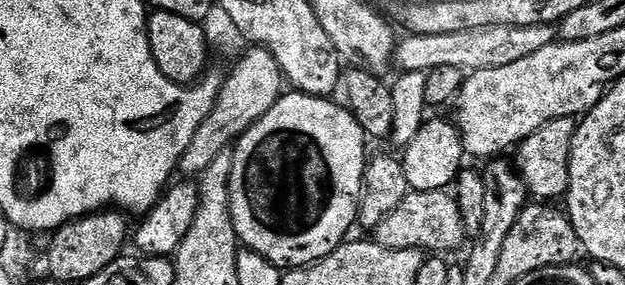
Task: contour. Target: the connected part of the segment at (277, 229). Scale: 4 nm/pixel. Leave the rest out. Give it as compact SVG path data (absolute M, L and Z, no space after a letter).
M298 92L284 93L283 97L277 100L277 104L273 104L273 108L269 108L269 112L265 112L265 116L257 120L257 124L253 124L253 128L249 128L239 137L239 141L233 147L235 159L231 173L231 215L235 225L235 237L246 249L265 256L265 260L280 268L302 268L329 257L336 248L343 245L350 235L347 233L350 232L351 225L354 227L359 217L359 200L363 197L363 173L367 170L369 161L369 153L367 154L369 139L346 105L339 103L338 106L331 101L335 100Z

